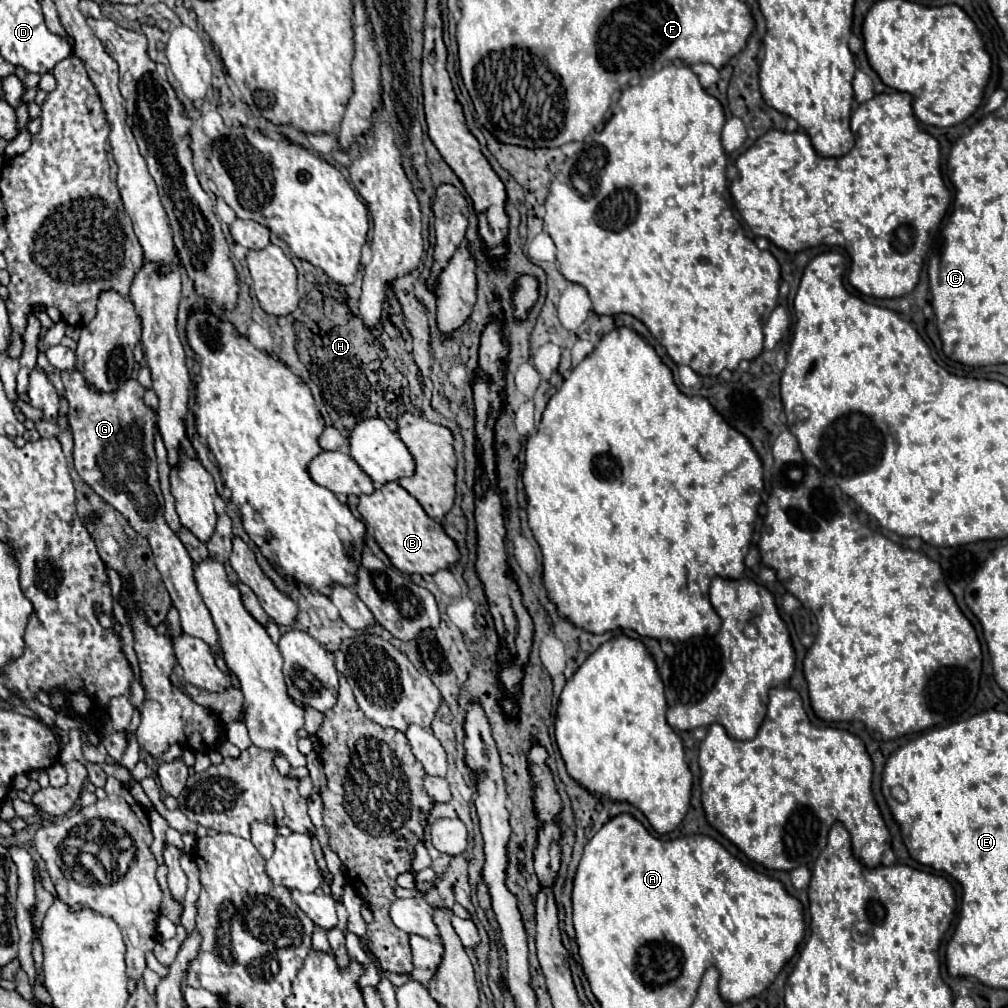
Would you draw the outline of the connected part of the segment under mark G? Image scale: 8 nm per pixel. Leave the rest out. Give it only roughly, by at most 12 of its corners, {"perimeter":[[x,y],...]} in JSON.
{"perimeter":[[61,371],[79,477],[149,541],[183,631],[219,633],[165,521],[157,417]]}

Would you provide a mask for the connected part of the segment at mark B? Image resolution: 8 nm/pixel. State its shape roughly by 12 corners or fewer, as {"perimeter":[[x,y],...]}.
{"perimeter":[[399,483],[357,509],[401,573],[461,559],[443,525]]}

